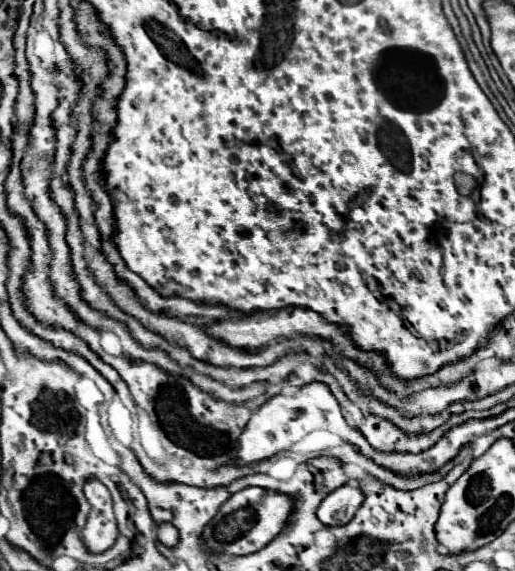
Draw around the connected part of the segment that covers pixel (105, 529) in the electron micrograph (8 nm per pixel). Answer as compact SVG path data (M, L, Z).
M88 480L84 486L84 494L92 510L82 530L82 540L86 542L90 552L104 552L118 538L118 526L116 526L116 518L112 512L110 492L98 480Z

